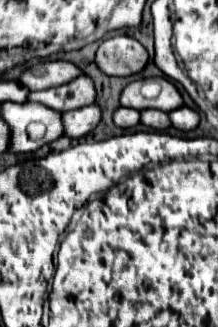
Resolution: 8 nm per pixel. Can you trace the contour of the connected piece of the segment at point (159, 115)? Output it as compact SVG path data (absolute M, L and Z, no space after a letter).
M142 110L140 112L140 122L148 128L154 128L154 130L166 130L170 126L168 114L164 114L160 110Z

